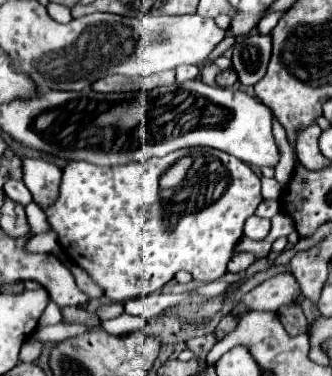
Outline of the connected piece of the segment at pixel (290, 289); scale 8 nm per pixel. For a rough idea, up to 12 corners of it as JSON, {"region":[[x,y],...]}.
{"region":[[277,273],[243,295],[241,309],[277,311],[297,301],[293,273]]}

